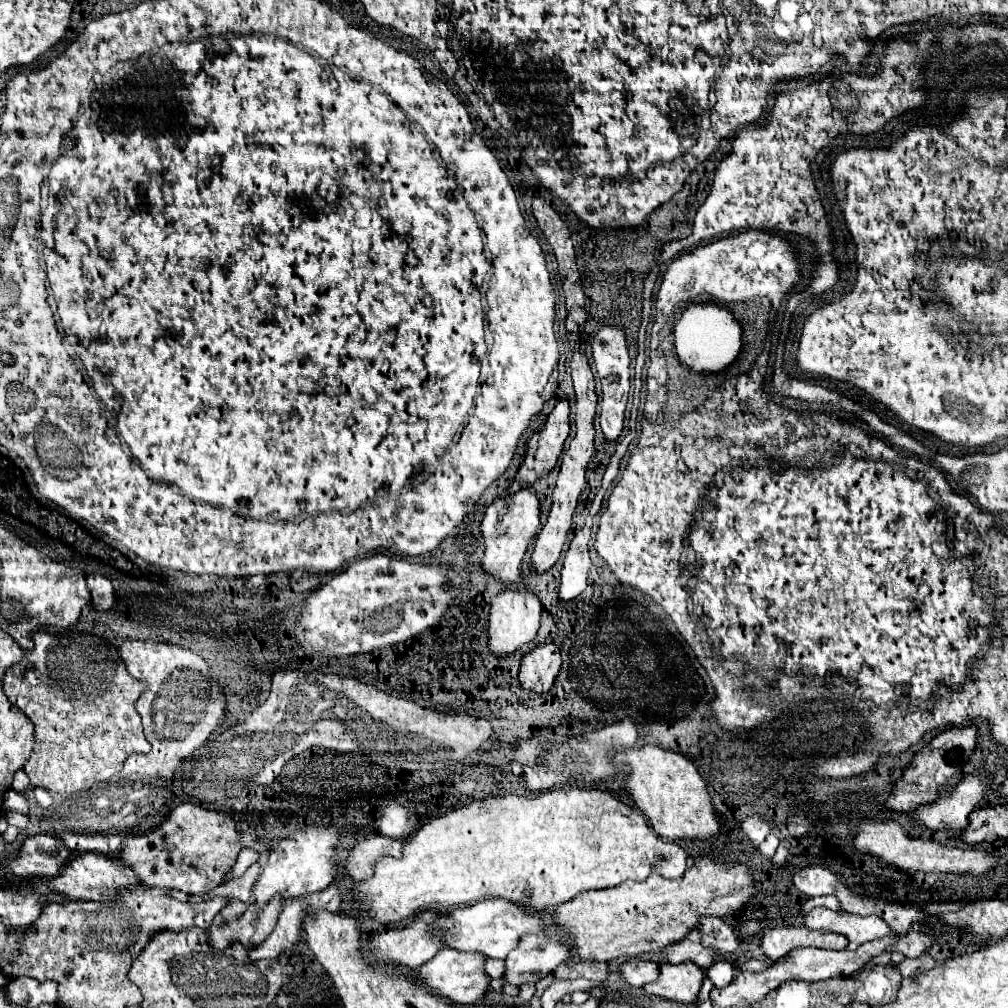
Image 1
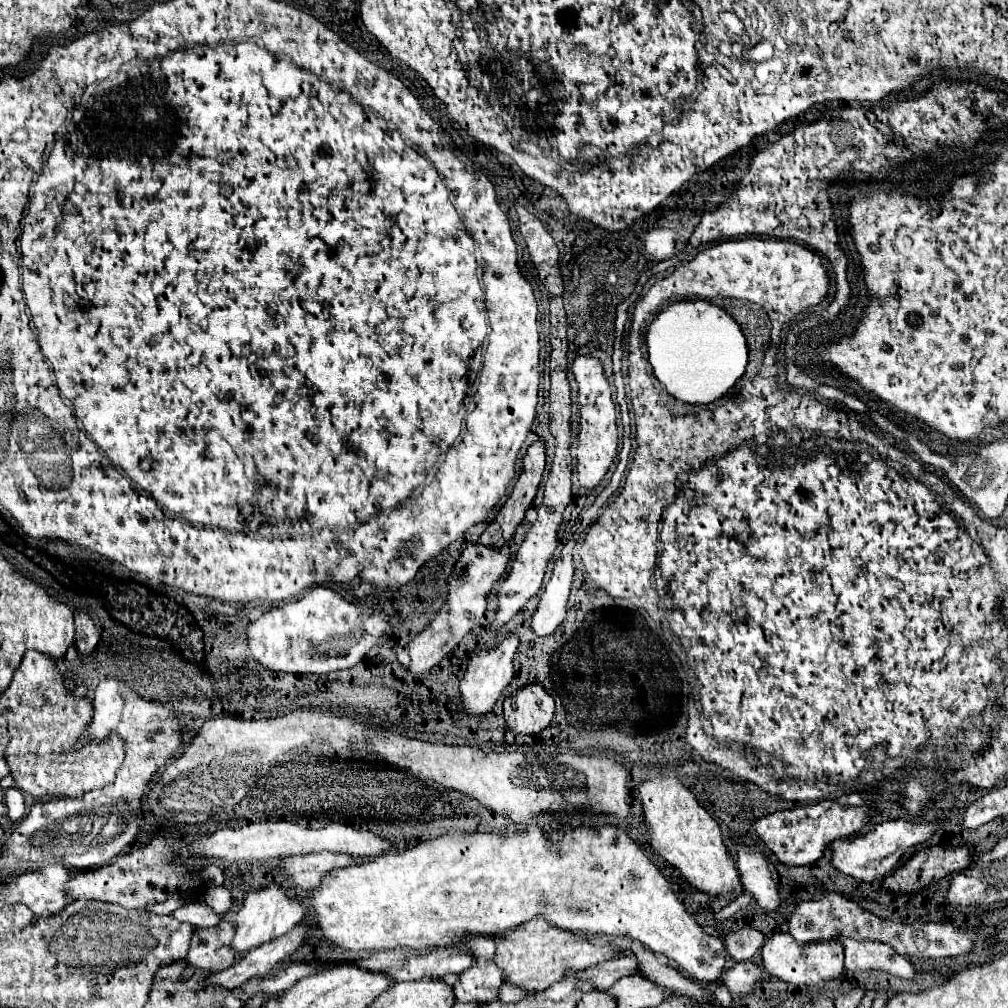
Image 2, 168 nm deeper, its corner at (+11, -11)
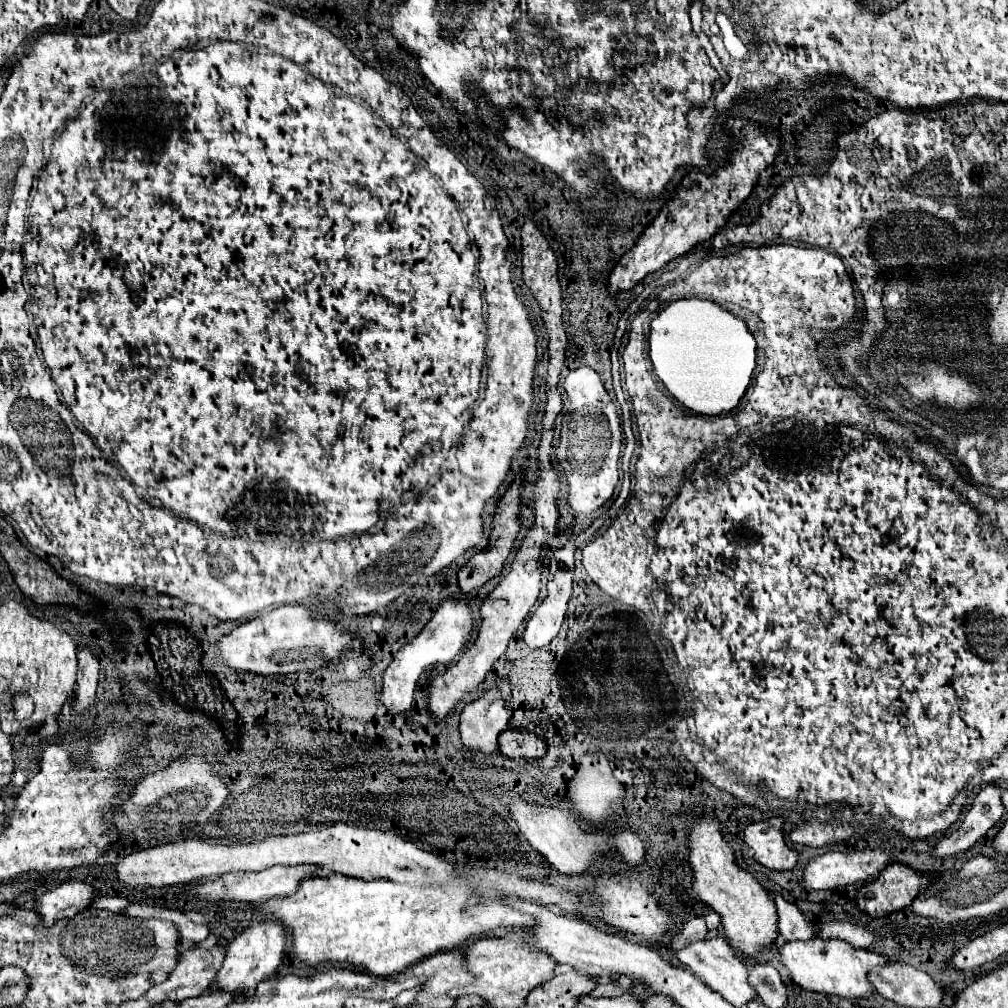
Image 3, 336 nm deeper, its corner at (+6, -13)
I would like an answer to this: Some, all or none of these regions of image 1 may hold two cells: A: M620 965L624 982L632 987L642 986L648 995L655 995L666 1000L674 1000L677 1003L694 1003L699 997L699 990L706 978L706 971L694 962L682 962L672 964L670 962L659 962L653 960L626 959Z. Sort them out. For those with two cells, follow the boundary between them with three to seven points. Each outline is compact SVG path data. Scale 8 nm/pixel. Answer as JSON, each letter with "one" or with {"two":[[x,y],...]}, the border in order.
{"A":{"two":[[661,962],[656,978],[642,987]]}}

